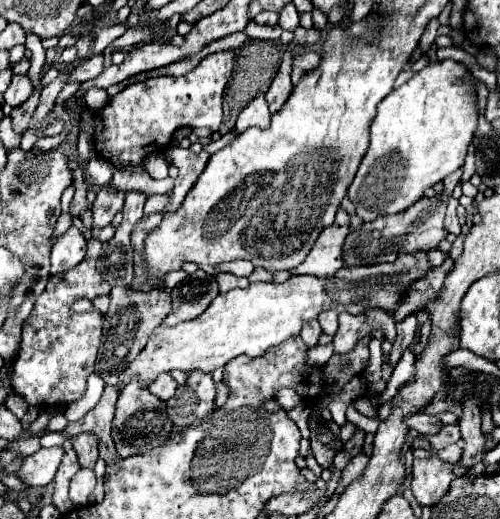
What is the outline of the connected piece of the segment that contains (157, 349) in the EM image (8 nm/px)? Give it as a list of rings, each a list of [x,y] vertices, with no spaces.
[[[421,251],[397,257],[397,261],[385,265],[343,267],[331,277],[297,275],[285,283],[251,283],[247,289],[235,287],[227,293],[219,293],[201,317],[183,321],[175,327],[159,325],[153,329],[145,349],[121,373],[119,389],[123,389],[133,377],[137,377],[143,387],[149,387],[161,373],[169,373],[171,369],[211,373],[233,357],[257,357],[265,353],[265,349],[277,347],[293,333],[299,333],[303,321],[315,319],[325,309],[337,313],[363,313],[365,309],[381,307],[391,311],[401,301],[405,289],[429,269],[427,253]]]

